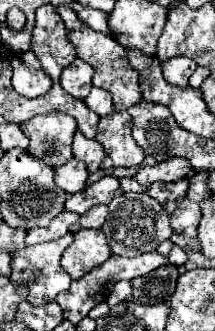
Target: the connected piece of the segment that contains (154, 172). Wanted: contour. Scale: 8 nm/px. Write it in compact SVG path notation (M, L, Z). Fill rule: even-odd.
M169 159L153 167L141 167L135 179L141 185L151 185L151 183L173 183L189 175L191 175L191 167L189 163L185 163L185 159Z

